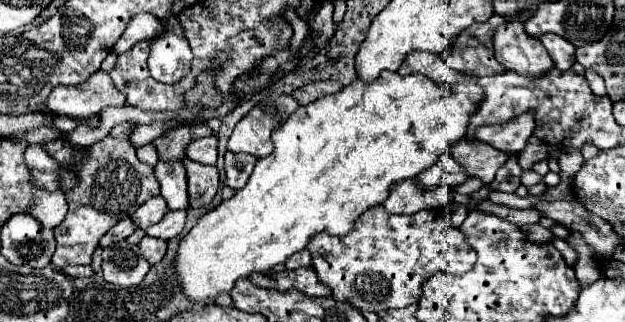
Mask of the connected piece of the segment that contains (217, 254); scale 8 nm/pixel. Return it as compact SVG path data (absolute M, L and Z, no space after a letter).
M385 70L373 82L355 78L355 82L339 92L323 96L309 106L299 106L297 112L271 134L275 150L257 160L247 184L237 190L231 200L207 212L181 240L175 258L181 290L197 306L213 304L217 294L229 292L239 278L247 278L253 272L269 272L275 264L283 264L291 254L303 250L313 234L347 234L367 208L383 204L393 184L415 178L443 156L451 144L463 140L467 122L481 102L483 88L473 74L465 74L463 82L447 88L423 74L399 76L397 72Z

